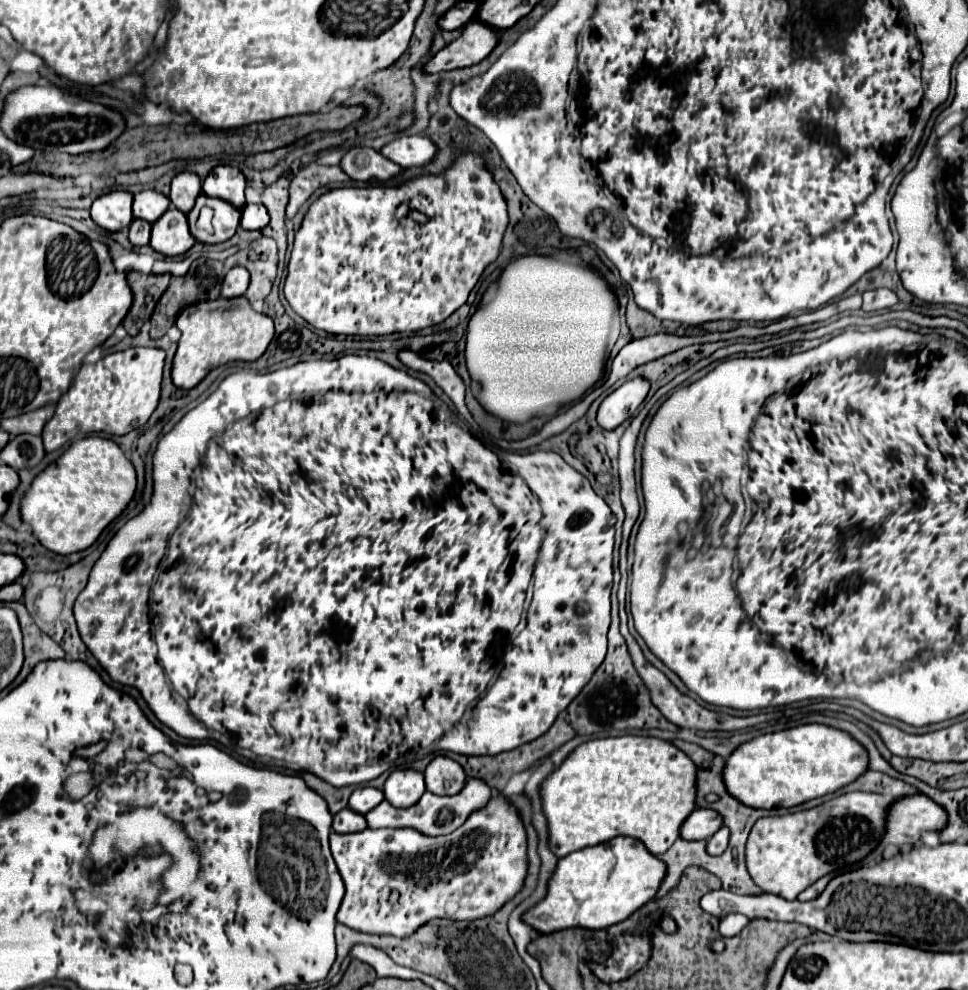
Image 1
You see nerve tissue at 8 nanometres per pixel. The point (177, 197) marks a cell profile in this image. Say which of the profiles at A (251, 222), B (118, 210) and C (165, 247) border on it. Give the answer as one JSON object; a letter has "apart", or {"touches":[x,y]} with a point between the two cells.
{"A":"apart","B":"apart","C":{"touches":[179,210]}}

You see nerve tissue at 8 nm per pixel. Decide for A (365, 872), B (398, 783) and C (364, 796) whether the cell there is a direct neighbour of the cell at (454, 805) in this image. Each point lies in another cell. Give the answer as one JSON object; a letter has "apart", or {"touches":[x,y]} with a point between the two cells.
{"A":{"touches":[430,834]},"B":{"touches":[404,807]},"C":{"touches":[374,807]}}

